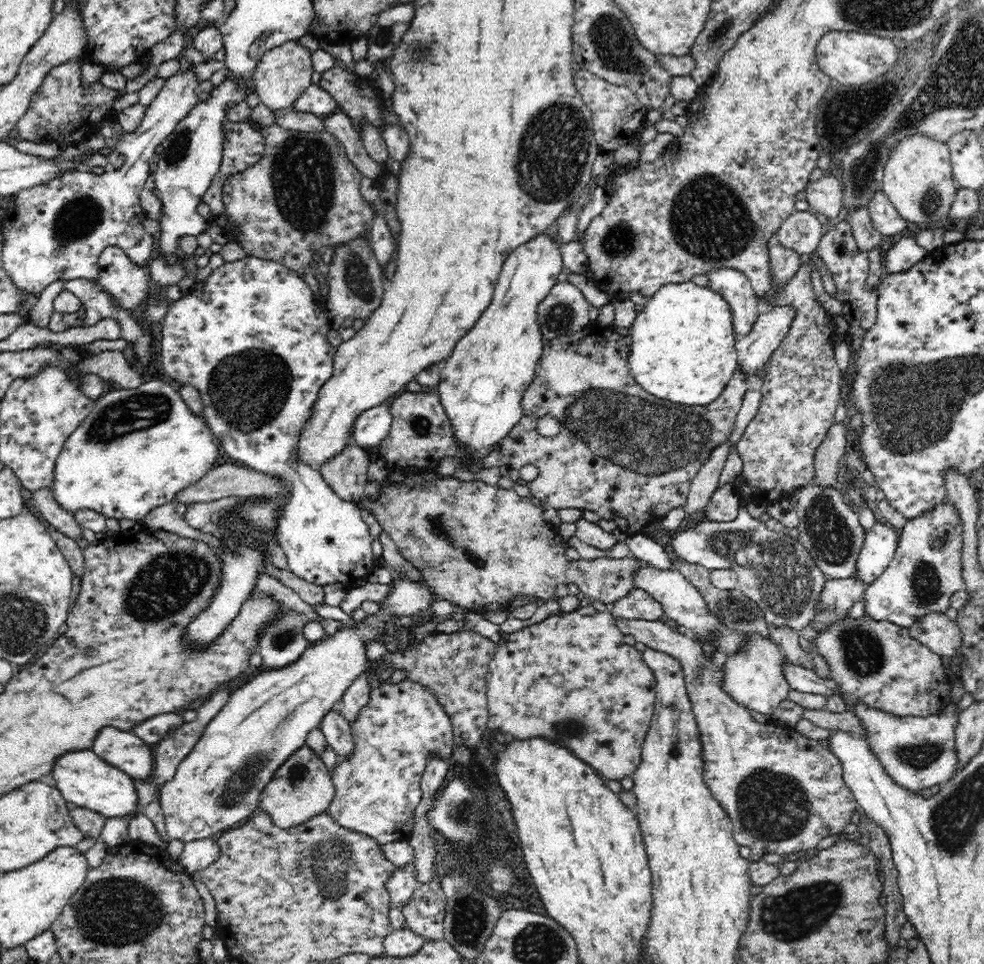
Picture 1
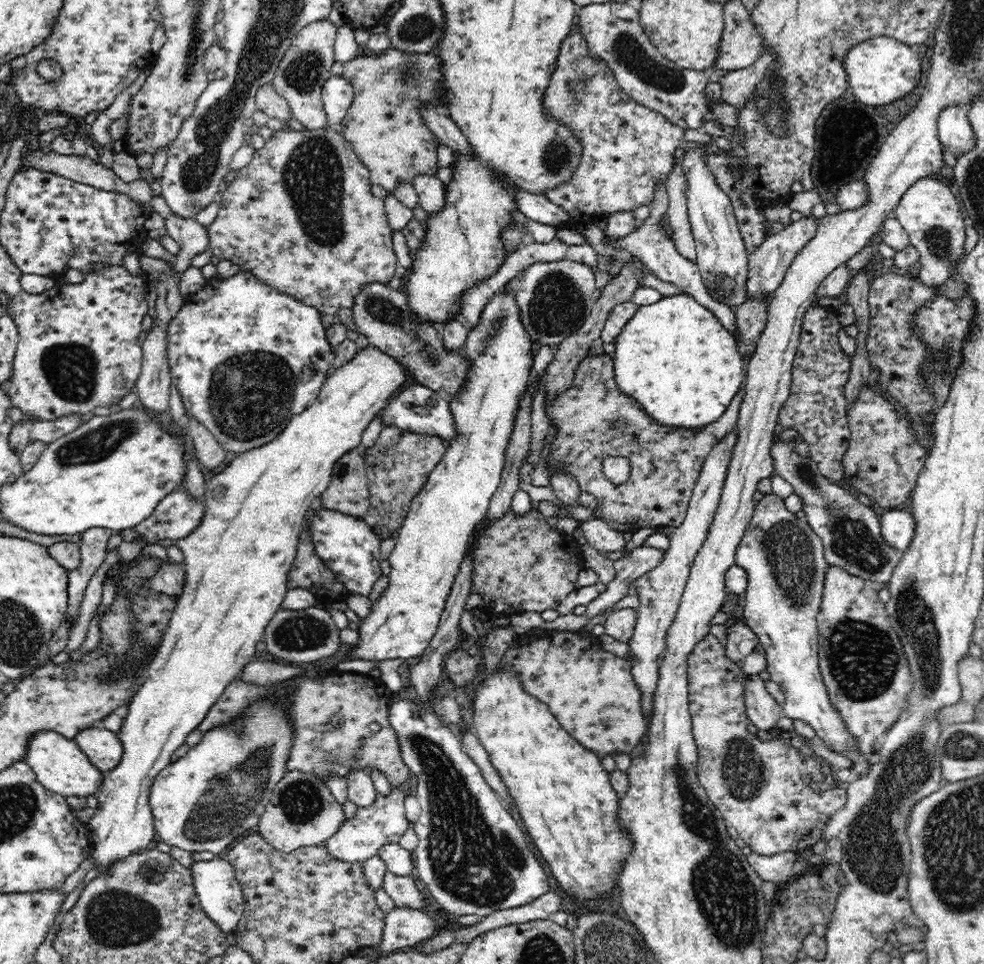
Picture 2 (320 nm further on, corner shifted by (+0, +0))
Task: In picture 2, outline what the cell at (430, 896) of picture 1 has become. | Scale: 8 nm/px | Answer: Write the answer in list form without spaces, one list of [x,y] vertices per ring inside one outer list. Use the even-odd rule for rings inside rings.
[[[390,870],[384,872],[383,889],[392,897],[396,906],[426,908],[426,901],[414,883],[412,876],[398,876]]]

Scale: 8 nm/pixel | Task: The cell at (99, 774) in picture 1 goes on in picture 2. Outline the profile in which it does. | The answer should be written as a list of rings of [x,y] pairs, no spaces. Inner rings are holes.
[[[36,732],[30,736],[28,746],[26,746],[26,754],[24,761],[30,765],[35,772],[40,783],[51,792],[68,796],[87,797],[98,793],[102,782],[102,771],[98,771],[86,753],[78,746],[75,740],[64,738],[59,732]]]

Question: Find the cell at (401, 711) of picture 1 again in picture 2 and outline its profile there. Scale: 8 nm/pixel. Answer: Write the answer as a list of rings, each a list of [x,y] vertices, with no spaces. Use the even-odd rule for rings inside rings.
[[[393,789],[388,796],[378,795],[370,808],[358,809],[354,820],[345,821],[342,828],[325,842],[331,860],[362,864],[377,856],[381,846],[396,844],[400,840],[410,823],[406,816],[404,792]]]

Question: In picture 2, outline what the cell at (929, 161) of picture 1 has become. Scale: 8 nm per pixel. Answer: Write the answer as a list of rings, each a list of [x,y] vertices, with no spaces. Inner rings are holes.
[[[917,180],[903,195],[892,212],[918,251],[918,277],[930,287],[938,287],[959,274],[965,252],[966,227],[958,202],[950,188],[939,180]]]

